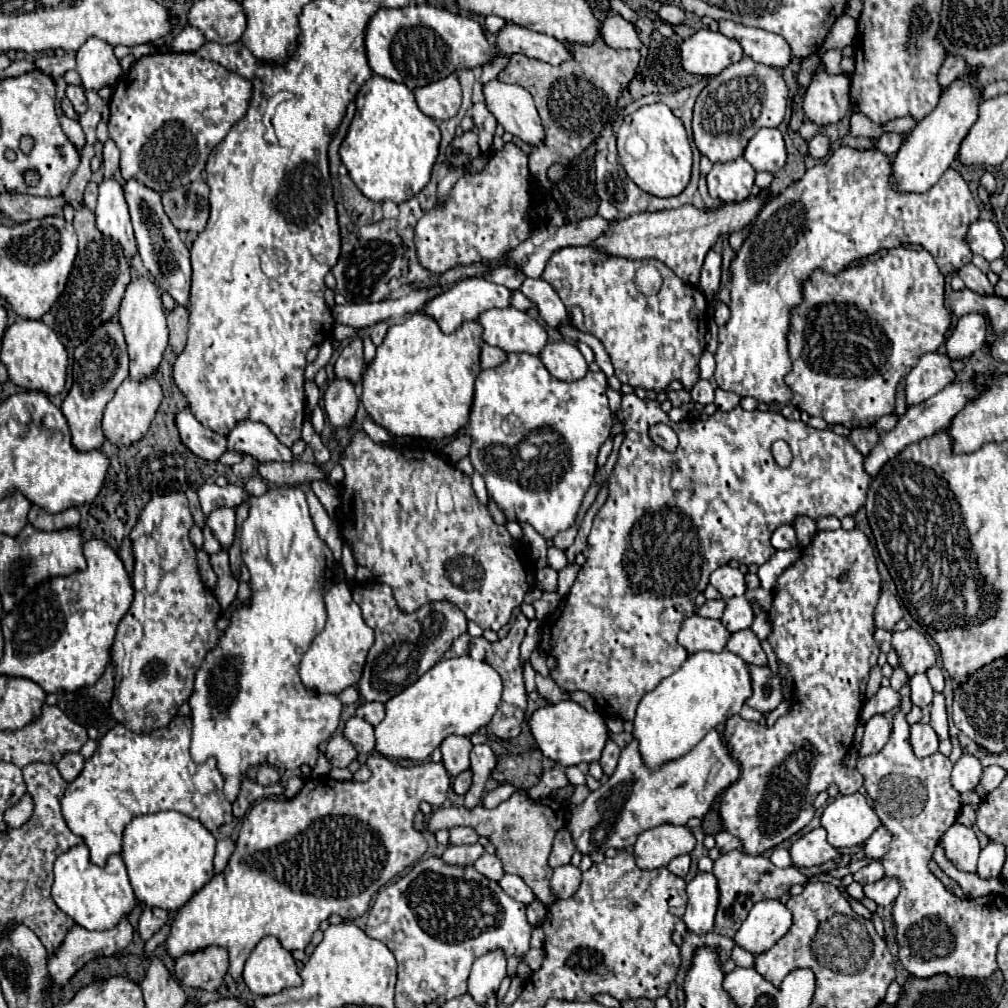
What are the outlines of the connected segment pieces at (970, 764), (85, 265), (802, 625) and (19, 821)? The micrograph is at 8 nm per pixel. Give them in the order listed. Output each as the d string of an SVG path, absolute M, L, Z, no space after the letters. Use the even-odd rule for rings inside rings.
M962 754L962 758L954 764L954 770L952 770L952 786L964 794L964 792L970 792L974 790L978 784L980 784L980 778L982 778L982 764L980 760L974 756L974 754Z
M86 208L76 210L74 228L78 234L76 268L80 276L68 278L68 284L62 296L54 302L52 310L42 318L42 322L46 322L58 334L60 342L66 346L68 352L80 346L86 338L90 338L90 334L98 326L102 326L102 322L116 318L124 290L132 280L132 270L128 260L124 258L122 248L118 246L118 242L112 242L94 226L94 214L90 210ZM76 286L80 286L80 290Z
M840 528L840 530L834 530L834 532L816 532L816 536L812 538L810 546L806 546L802 550L802 556L790 568L786 568L782 572L782 576L778 578L778 584L774 588L774 602L772 602L772 608L768 612L768 620L772 624L772 634L770 634L768 642L774 648L776 658L786 662L790 672L792 672L794 686L796 686L794 688L794 698L792 698L792 710L790 710L788 718L778 718L772 726L758 726L760 734L756 734L756 722L742 720L740 716L732 716L726 722L726 728L724 728L724 740L726 740L726 746L730 750L730 756L740 764L740 778L722 792L722 796L720 796L720 818L722 818L724 828L742 842L742 852L744 854L760 856L760 854L772 850L774 846L778 846L780 842L788 840L796 832L800 832L814 818L814 798L804 798L804 794L806 796L818 794L818 792L826 790L830 784L838 784L840 794L854 794L854 792L858 792L862 788L862 784L864 784L862 774L858 770L846 770L844 756L846 756L848 748L852 746L854 730L856 730L856 724L858 724L858 714L860 714L860 708L862 708L864 698L866 698L866 684L868 684L870 668L876 666L876 660L878 660L878 654L880 654L880 648L878 648L878 644L872 638L872 632L874 632L874 608L878 604L878 598L880 598L880 574L878 574L878 568L876 568L874 550L872 550L870 540L866 538L866 534L860 532L858 528L854 528L854 530L842 530Z
M26 794L16 806L12 806L12 808L6 810L4 822L6 822L10 828L18 828L18 826L22 826L24 822L28 822L32 810L34 810L34 802L32 802L30 794Z

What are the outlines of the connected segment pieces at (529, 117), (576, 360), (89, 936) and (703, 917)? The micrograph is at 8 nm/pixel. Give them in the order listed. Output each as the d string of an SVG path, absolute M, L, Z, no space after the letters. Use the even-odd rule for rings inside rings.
M492 80L484 86L484 98L488 110L506 132L532 148L542 144L544 126L534 106L534 98L526 88Z
M566 340L548 342L540 352L540 358L548 368L548 372L558 380L572 382L572 380L584 378L588 372L588 362L584 360L578 346Z
M122 918L114 928L102 930L102 932L90 932L82 926L74 926L66 934L66 938L64 938L62 946L56 950L56 954L52 954L48 958L48 972L50 972L50 978L52 978L52 990L66 984L88 960L94 960L94 958L100 958L100 956L112 956L112 954L124 950L132 942L132 934L134 934L134 928L128 922L128 918Z
M696 874L688 886L688 906L682 916L692 934L708 934L714 928L714 914L718 906L718 886L712 874Z

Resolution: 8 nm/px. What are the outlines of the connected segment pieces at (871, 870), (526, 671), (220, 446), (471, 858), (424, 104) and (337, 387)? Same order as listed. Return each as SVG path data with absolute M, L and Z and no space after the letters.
M872 862L872 864L860 868L860 870L854 874L854 880L860 882L860 884L870 884L870 882L876 882L876 880L880 880L880 878L884 878L884 868L882 868L880 862Z
M526 660L523 666L523 678L527 694L530 694L535 689L535 674L530 660Z
M186 408L176 414L176 428L182 444L202 460L218 460L226 452L226 438L202 426Z
M480 844L474 846L448 846L446 852L442 854L442 860L450 866L472 866L480 856L484 854L484 848Z
M450 74L448 78L432 82L424 88L416 88L414 94L418 108L438 122L456 116L462 98L456 74Z
M348 380L328 382L326 394L324 394L324 410L334 432L338 428L348 428L352 424L358 404L360 400L354 392L354 386Z

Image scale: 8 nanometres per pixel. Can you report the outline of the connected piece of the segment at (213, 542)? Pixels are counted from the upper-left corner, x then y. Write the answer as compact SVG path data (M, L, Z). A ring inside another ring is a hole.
M204 526L202 532L204 532L204 550L206 550L208 554L216 554L218 550L224 550L222 544L212 536L212 532L208 530L208 526Z

